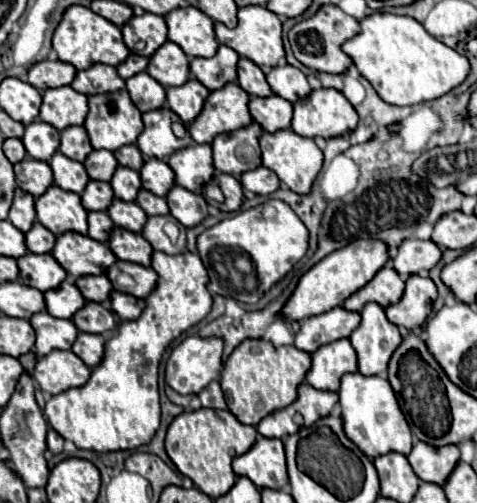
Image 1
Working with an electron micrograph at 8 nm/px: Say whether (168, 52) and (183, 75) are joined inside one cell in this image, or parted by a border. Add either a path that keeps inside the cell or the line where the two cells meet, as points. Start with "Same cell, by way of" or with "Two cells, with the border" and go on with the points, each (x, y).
Same cell, by way of (184, 64)

